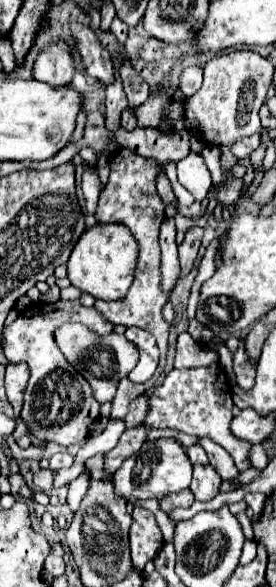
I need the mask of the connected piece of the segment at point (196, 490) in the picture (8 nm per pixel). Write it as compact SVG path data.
M195 464L193 466L193 482L191 482L191 492L195 494L197 500L201 502L207 502L207 500L213 500L219 492L219 486L221 486L221 476L215 472L215 468L211 466L199 466Z

